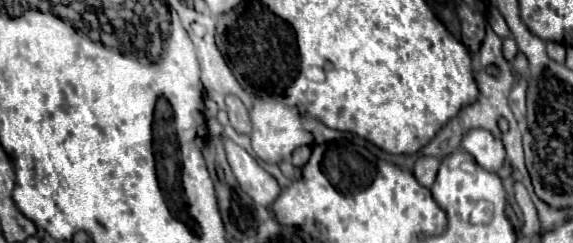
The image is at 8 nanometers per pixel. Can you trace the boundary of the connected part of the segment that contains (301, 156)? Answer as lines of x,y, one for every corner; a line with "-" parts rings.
311,146
297,148
297,150
293,152
293,166
297,166
297,168
305,166
305,164
307,164
307,160
309,160
309,156
311,156

